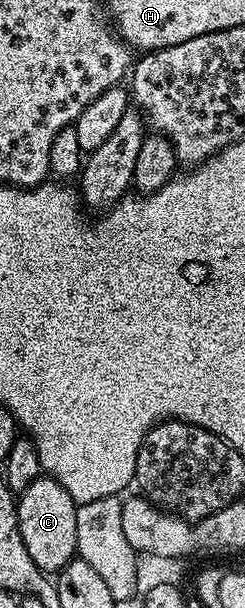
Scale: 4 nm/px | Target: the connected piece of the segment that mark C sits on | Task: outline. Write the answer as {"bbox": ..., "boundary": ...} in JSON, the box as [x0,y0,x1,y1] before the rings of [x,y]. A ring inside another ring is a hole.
{"bbox":[17,475,77,575],"boundary":[[[40,475],[33,483],[18,494],[17,519],[21,539],[25,539],[25,551],[33,558],[33,563],[48,575],[58,574],[69,562],[76,560],[77,554],[77,509],[75,500],[52,477]]]}

